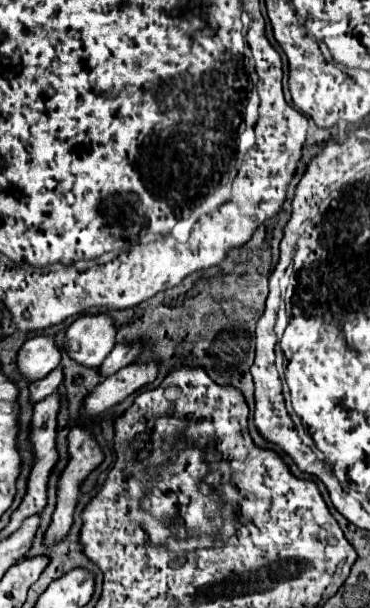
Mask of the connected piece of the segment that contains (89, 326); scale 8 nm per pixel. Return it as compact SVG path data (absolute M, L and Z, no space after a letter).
M80 317L64 333L62 347L68 357L86 367L100 367L114 347L110 317Z

